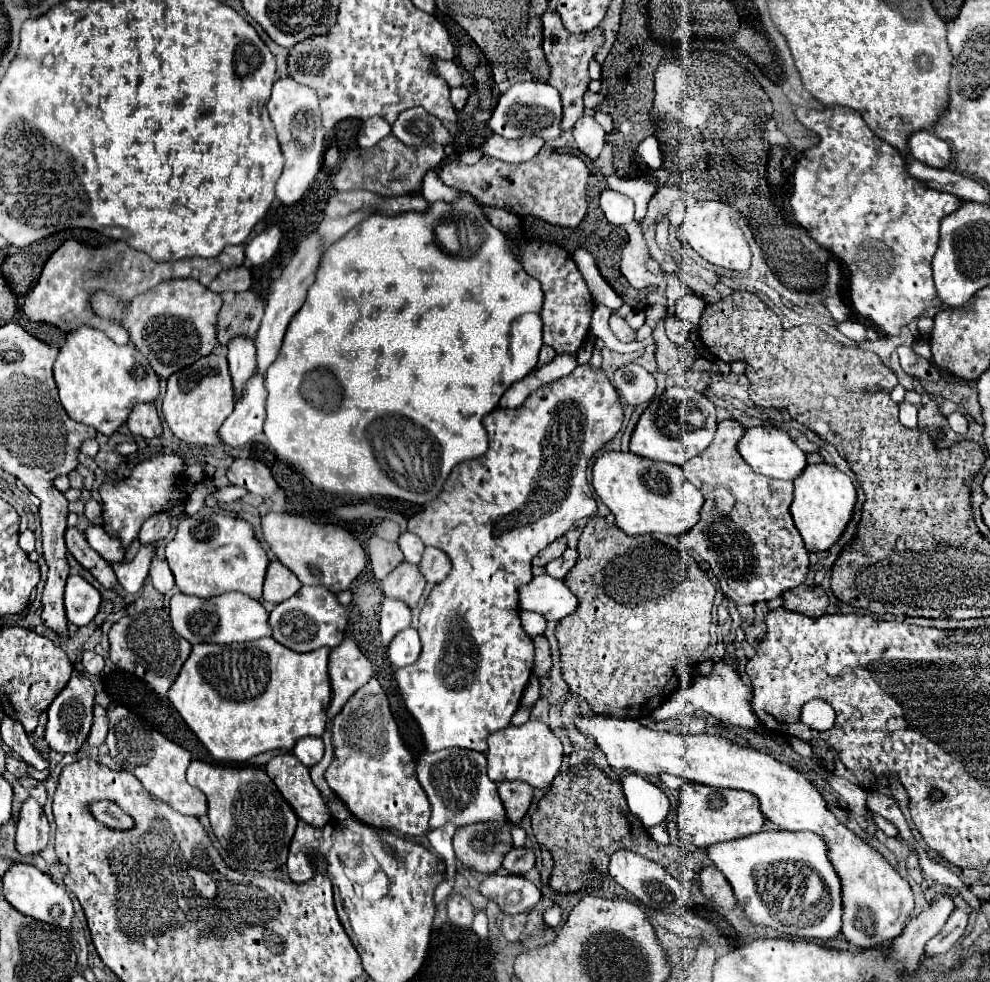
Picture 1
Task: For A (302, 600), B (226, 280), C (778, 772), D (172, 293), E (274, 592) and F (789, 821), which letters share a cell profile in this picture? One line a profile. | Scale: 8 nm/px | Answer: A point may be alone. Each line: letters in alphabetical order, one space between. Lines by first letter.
A
B
C F
D
E

